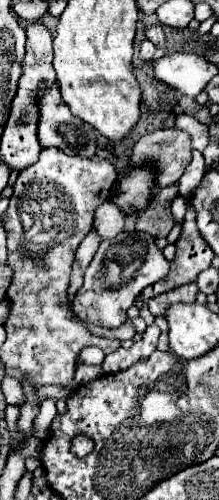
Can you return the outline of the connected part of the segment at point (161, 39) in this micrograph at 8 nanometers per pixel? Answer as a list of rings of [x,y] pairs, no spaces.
[[[153,26],[147,30],[147,38],[157,46],[157,48],[165,48],[167,46],[167,38],[165,38],[165,32],[161,26]]]

